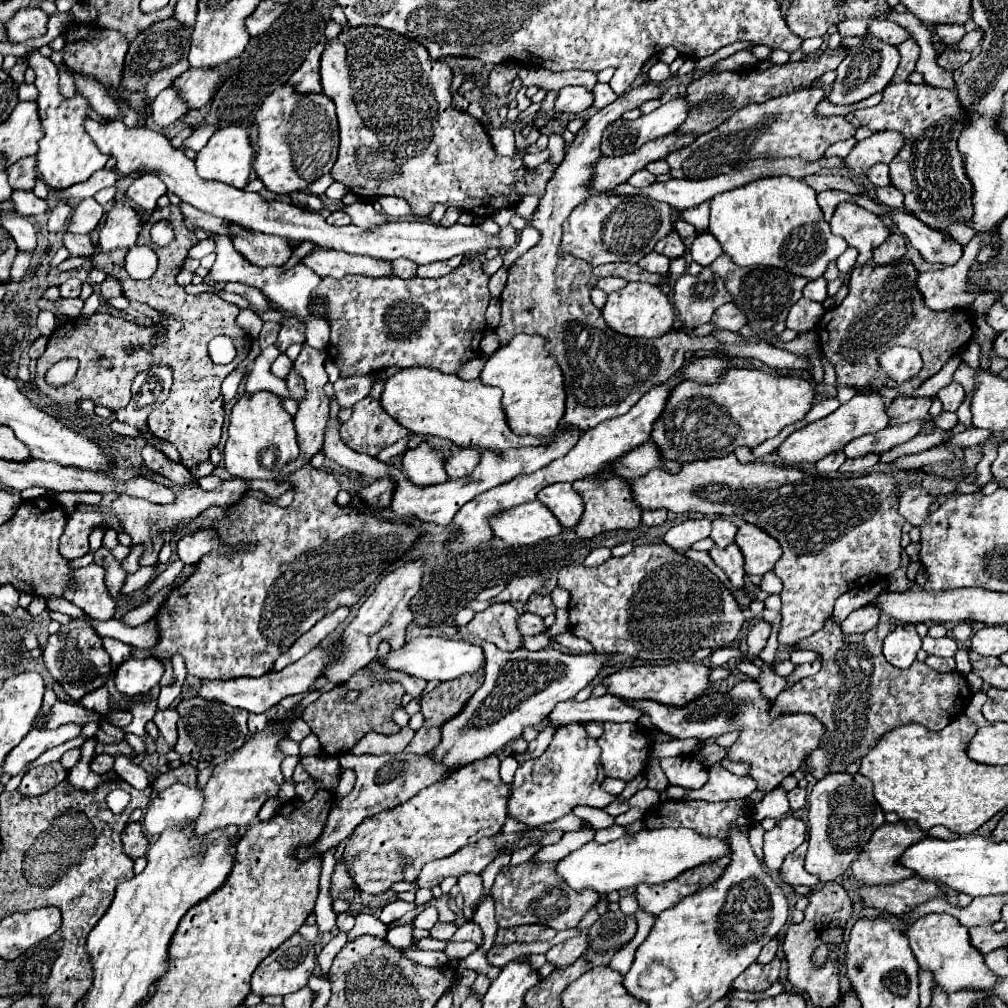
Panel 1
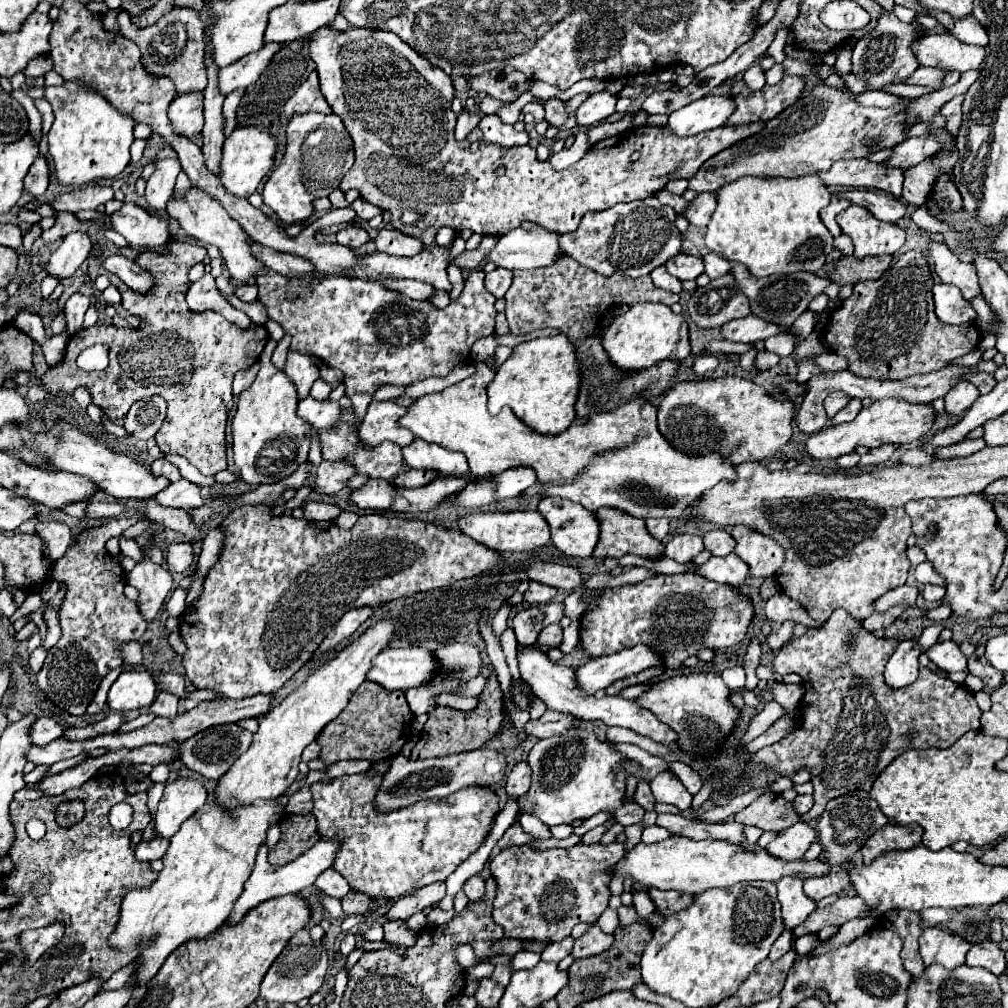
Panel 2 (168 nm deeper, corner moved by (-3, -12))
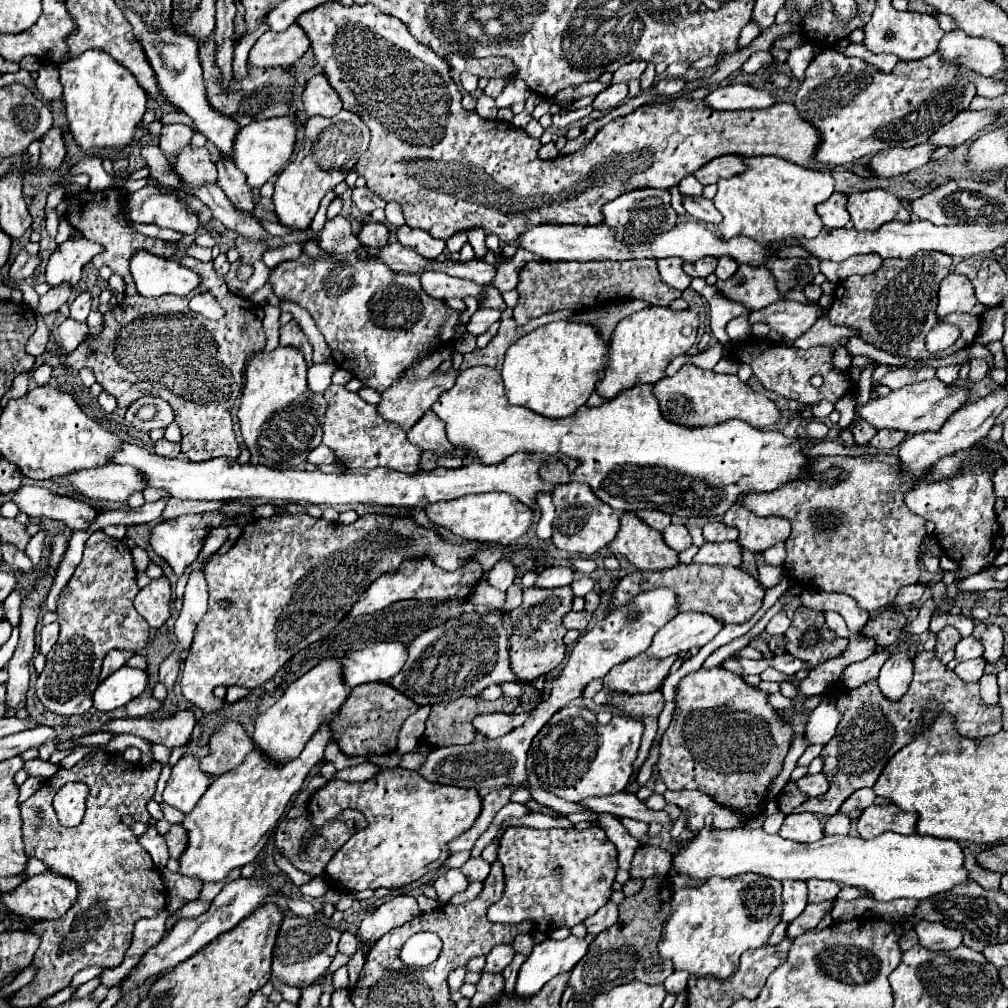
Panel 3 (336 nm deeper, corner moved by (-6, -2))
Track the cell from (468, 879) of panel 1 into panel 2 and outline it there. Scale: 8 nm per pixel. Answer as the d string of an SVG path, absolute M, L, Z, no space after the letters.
M470 877L470 879L464 883L462 891L466 893L466 897L468 897L472 903L476 903L476 901L480 901L480 897L484 897L484 881L482 881L480 877Z

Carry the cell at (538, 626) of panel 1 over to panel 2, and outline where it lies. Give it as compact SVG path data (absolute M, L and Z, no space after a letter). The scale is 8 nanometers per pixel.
M548 625L548 627L544 627L544 629L540 631L536 643L542 645L542 647L558 649L560 643L562 643L562 629L560 629L560 625Z

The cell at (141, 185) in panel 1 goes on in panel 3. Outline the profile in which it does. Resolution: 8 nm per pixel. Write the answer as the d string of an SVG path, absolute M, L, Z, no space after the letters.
M183 123L163 125L161 137L159 137L159 147L163 147L163 151L167 151L167 155L171 155L171 161L175 163L177 147L185 147L187 143L191 143L193 133L195 131L191 127L187 127L187 125L183 125Z

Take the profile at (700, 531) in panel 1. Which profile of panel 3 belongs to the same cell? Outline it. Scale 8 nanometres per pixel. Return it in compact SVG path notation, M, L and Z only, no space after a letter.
M671 523L669 527L665 527L661 531L661 535L663 535L663 541L675 551L685 551L691 545L691 535L689 535L685 525L673 525Z

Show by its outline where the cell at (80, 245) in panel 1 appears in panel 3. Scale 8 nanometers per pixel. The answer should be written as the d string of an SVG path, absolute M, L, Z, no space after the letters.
M147 251L131 257L131 273L137 291L145 297L161 297L167 293L187 295L199 287L201 277L173 259L159 259Z

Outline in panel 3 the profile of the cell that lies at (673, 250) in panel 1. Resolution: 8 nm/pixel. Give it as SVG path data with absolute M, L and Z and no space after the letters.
M707 257L707 259L699 259L699 261L695 261L695 263L685 263L685 265L683 265L683 271L685 271L689 277L701 277L701 279L705 279L707 275L715 273L715 267L717 267L717 259Z

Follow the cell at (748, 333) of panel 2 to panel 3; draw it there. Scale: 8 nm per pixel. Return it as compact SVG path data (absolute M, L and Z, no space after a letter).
M785 301L771 303L765 309L753 311L749 315L749 323L767 323L771 329L783 333L783 345L793 345L793 341L809 331L813 323L823 315L823 311L815 303L797 303L797 301Z

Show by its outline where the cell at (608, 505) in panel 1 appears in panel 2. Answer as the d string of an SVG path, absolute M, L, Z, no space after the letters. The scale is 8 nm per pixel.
M600 507L596 519L600 523L600 537L592 553L594 557L622 557L632 553L654 559L664 553L662 541L648 533L644 519L612 507Z

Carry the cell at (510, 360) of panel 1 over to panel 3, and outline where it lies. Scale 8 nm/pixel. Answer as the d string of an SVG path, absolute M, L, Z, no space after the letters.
M561 319L537 327L507 349L501 367L505 397L511 405L527 407L543 417L569 417L587 403L597 381L601 381L607 367L607 347L609 343L591 323Z

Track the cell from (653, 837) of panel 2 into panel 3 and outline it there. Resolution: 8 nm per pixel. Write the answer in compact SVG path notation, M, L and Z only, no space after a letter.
M563 707L543 725L531 743L527 755L529 783L565 801L619 793L631 777L643 731L643 723L627 715L615 713L607 725L601 725L589 707Z

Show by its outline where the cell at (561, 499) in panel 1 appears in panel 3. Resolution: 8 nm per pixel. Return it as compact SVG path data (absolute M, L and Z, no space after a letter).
M565 483L555 489L553 493L553 503L555 503L555 521L553 521L553 535L551 541L557 549L569 551L569 553L583 553L583 555L593 555L595 551L603 549L605 545L615 539L619 531L619 519L625 515L625 511L615 511L607 507L585 483Z

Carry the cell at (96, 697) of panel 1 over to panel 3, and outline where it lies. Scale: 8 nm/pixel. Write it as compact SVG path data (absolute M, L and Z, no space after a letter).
M113 649L107 653L107 657L103 659L103 669L101 669L101 679L105 679L107 675L111 675L113 671L117 671L119 667L123 667L129 657L133 657L133 651L121 651L121 649Z

